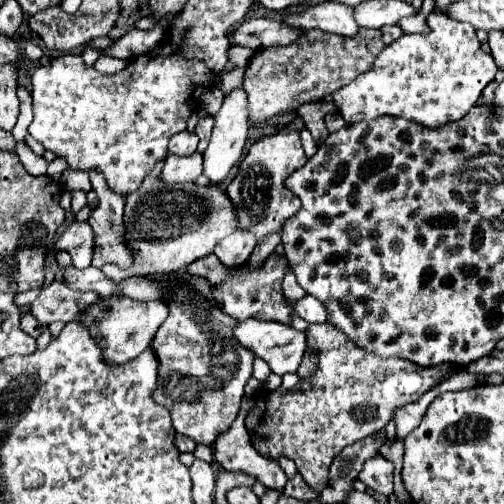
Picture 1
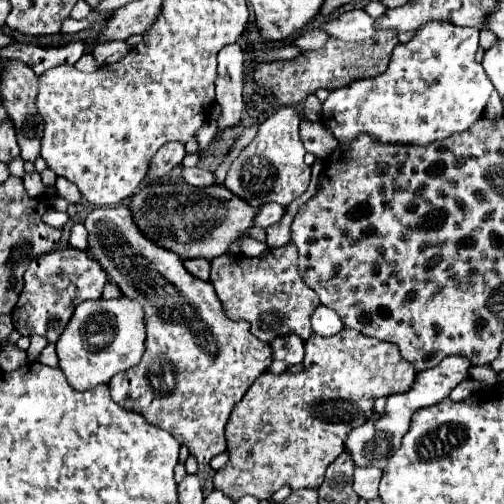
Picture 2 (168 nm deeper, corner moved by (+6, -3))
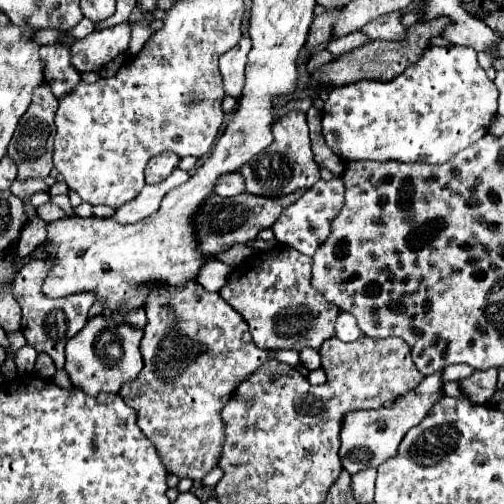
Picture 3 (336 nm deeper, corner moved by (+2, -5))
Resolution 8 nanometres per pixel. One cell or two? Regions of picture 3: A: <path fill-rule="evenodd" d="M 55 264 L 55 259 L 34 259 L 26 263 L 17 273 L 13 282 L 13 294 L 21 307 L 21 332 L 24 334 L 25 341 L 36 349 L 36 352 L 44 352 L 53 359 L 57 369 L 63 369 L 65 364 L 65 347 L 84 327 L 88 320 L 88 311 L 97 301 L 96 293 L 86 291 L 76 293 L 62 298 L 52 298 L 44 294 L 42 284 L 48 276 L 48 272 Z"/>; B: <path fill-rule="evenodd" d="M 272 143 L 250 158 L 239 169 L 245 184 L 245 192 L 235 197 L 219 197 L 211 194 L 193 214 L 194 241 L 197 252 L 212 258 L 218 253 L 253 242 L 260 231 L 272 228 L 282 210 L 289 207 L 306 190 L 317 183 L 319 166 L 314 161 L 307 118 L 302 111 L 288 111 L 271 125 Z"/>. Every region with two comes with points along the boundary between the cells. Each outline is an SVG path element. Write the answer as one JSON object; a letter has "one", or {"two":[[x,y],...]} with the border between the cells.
{"A":"one","B":{"two":[[307,189],[298,189],[275,197],[245,192]]}}

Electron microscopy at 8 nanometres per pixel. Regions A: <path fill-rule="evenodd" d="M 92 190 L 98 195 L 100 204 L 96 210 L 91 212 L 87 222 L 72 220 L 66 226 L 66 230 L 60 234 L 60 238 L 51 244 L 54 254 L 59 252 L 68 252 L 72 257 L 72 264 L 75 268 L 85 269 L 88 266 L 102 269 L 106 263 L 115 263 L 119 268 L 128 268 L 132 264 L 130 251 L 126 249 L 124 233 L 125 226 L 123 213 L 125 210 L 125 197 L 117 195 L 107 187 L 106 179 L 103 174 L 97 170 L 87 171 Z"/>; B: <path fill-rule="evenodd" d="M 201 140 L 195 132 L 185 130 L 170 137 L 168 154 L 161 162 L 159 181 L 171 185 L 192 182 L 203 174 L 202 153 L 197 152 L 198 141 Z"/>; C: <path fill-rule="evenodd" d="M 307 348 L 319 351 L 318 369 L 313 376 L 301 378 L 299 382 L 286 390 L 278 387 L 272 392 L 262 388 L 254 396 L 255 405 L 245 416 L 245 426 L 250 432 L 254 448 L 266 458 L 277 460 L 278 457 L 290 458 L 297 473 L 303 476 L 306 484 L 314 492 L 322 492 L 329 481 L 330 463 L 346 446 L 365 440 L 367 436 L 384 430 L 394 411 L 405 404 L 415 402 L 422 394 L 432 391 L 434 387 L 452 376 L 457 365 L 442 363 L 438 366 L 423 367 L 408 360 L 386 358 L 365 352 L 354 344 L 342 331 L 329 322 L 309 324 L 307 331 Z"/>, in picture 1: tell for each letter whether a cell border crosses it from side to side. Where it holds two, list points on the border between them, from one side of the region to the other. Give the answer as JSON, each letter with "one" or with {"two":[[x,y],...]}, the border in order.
{"A":{"two":[[87,222],[93,230],[96,247],[91,259],[91,265]]},"B":{"two":[[196,151],[194,150],[189,155],[169,153]]},"C":"one"}

